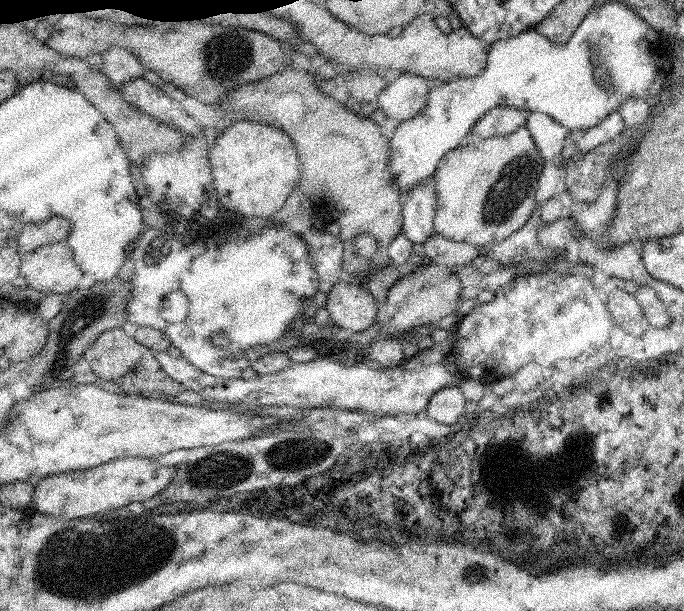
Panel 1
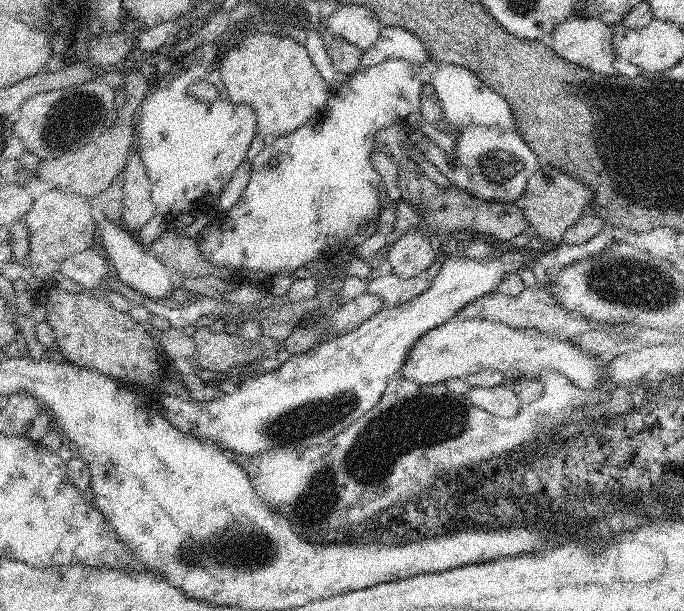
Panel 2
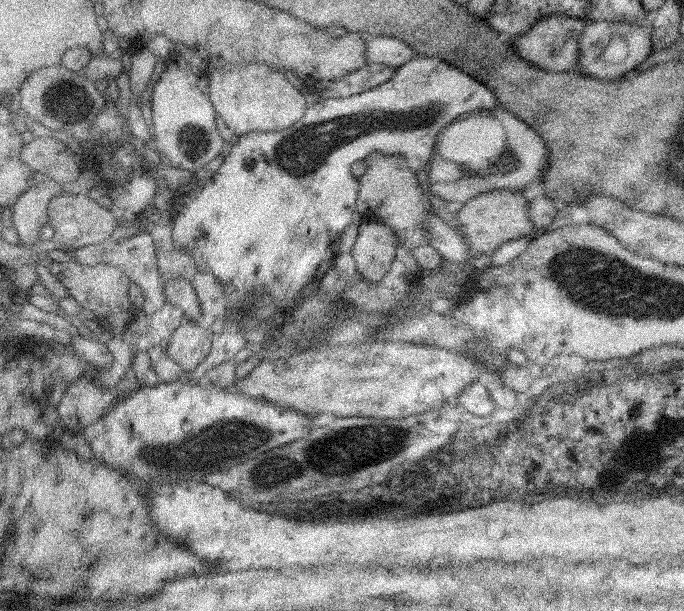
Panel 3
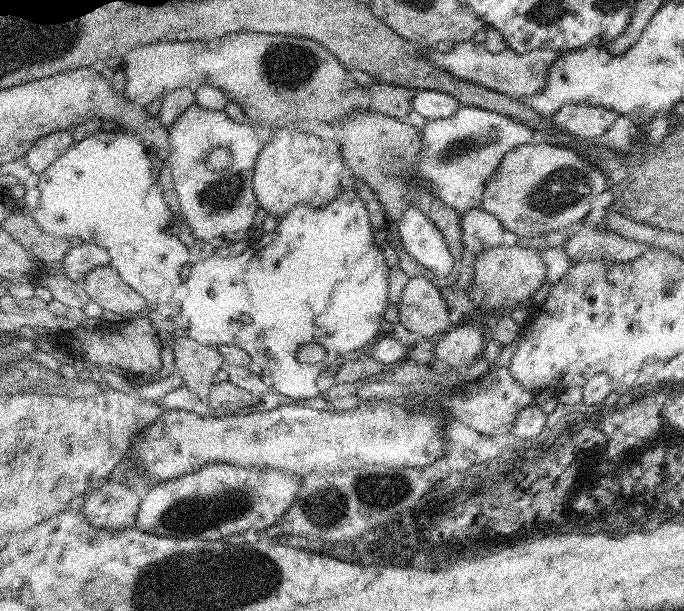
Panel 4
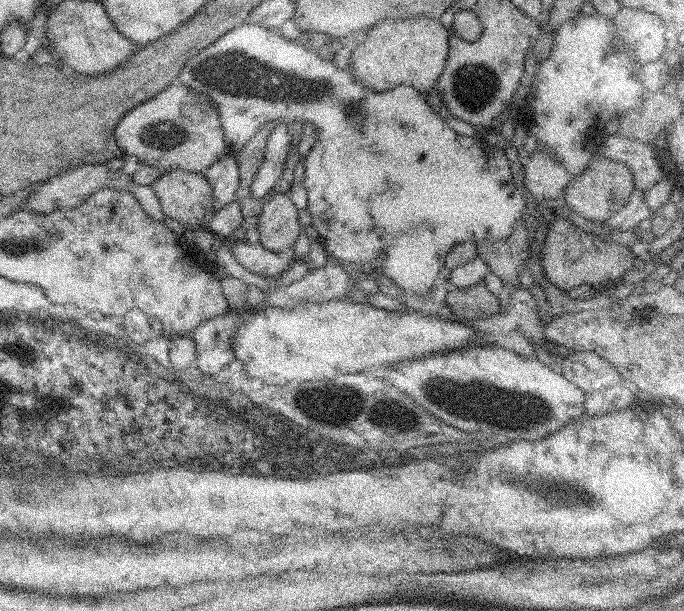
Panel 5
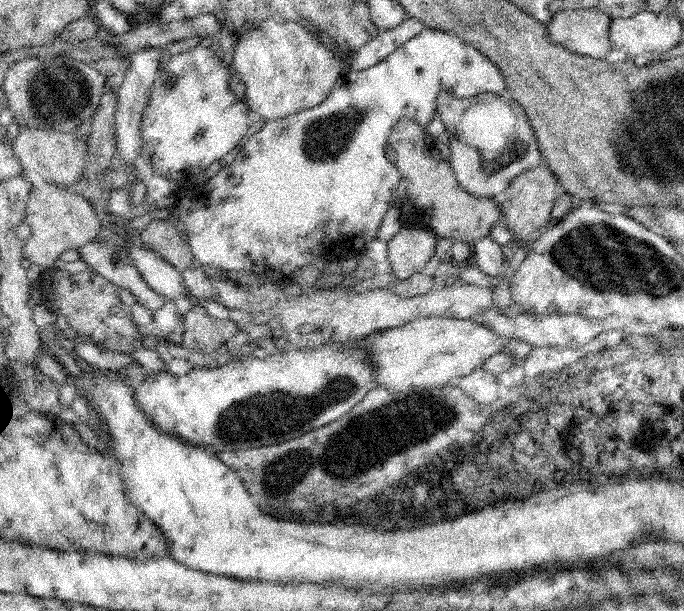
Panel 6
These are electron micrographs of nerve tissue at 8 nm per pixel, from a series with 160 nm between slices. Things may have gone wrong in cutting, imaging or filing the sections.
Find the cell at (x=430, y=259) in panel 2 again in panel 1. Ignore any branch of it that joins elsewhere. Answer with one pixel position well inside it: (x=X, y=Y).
(x=351, y=307)

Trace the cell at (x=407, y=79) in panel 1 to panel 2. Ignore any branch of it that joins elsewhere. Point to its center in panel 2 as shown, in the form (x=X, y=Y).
(x=360, y=24)

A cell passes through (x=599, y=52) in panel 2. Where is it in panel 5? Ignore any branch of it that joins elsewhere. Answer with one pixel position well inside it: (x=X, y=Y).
(x=141, y=12)

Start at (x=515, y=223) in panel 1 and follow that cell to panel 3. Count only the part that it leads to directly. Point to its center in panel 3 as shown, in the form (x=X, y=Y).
(x=525, y=163)

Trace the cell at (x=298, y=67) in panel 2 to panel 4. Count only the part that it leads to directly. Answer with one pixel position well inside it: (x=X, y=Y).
(x=293, y=170)

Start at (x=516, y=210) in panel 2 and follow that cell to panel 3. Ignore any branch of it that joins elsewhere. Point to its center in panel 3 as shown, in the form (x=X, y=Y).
(x=390, y=195)

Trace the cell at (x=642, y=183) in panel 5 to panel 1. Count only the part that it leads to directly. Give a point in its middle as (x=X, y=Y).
(x=35, y=235)

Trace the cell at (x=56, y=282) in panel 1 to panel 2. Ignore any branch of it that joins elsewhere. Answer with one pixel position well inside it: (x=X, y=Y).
(x=61, y=229)

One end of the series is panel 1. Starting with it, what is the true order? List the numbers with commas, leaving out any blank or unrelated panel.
1, 4, 5, 3, 6, 2

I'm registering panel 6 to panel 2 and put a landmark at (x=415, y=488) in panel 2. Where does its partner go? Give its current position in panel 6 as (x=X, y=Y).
(x=411, y=487)

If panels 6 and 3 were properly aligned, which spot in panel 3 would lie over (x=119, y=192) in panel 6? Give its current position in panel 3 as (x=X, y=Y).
(x=131, y=192)

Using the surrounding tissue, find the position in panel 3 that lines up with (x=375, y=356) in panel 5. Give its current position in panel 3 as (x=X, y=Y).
(x=273, y=412)

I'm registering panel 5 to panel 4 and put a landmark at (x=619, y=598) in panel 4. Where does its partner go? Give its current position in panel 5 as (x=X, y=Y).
(x=122, y=539)

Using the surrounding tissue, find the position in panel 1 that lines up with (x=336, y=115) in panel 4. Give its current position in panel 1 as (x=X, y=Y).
(x=285, y=109)

